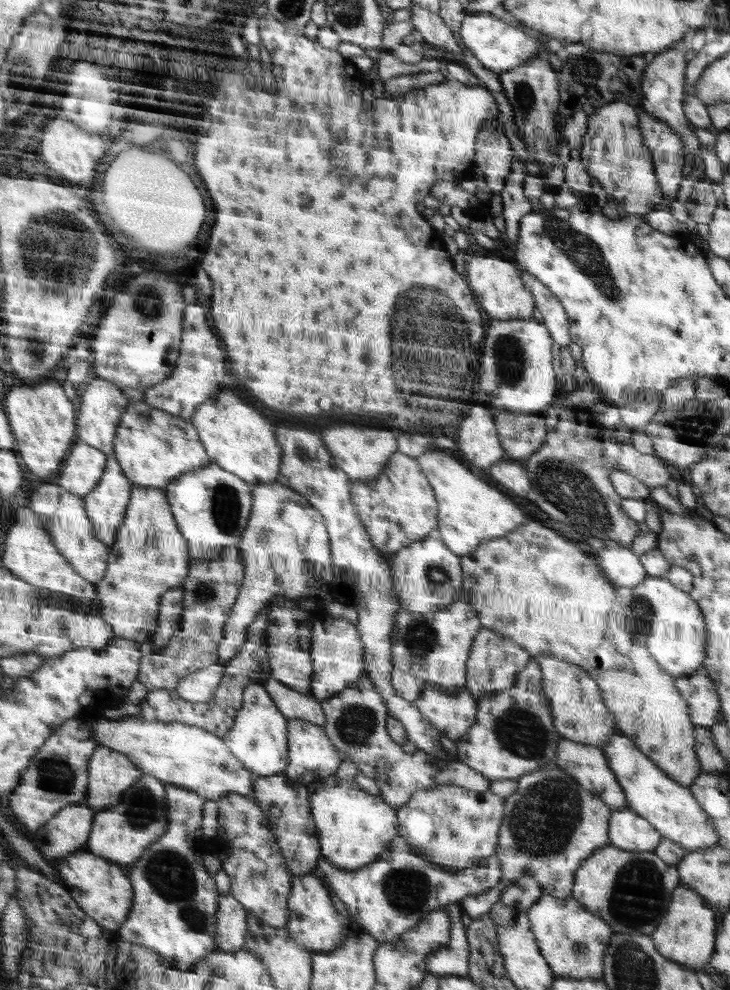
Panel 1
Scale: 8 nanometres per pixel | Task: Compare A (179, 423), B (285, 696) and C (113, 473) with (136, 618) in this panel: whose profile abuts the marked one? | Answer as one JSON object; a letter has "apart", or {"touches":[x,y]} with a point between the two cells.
{"A":{"touches":[150,486]},"B":"apart","C":{"touches":[126,516]}}

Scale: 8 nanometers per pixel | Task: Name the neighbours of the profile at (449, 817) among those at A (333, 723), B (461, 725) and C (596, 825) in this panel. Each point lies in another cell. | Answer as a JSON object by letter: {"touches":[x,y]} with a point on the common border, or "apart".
{"A":{"touches":[445,783]},"B":"apart","C":{"touches":[500,826]}}

